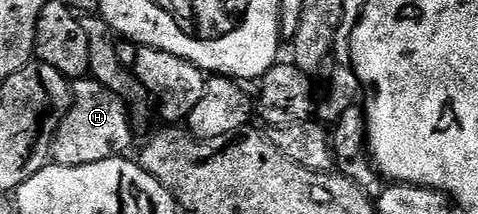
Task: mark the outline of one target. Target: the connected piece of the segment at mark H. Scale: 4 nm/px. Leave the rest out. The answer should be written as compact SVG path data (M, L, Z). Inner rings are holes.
M95 80L73 81L68 111L51 135L51 161L58 166L81 166L123 155L123 150L132 142L128 114L130 118L124 99L107 90L102 83Z

